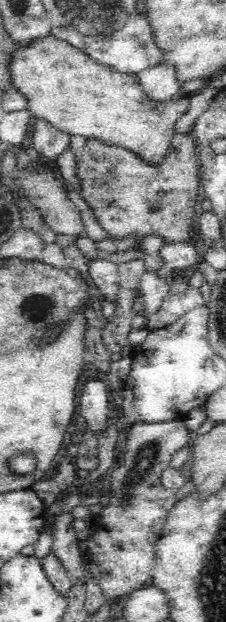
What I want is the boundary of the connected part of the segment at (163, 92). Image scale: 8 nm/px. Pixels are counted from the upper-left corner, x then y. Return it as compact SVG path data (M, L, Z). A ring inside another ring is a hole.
M154 65L136 76L152 102L166 102L181 95L182 88L178 85L173 66Z

